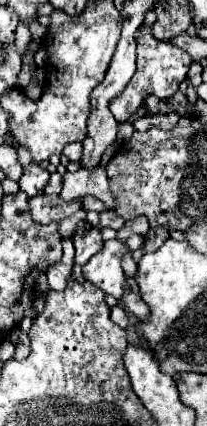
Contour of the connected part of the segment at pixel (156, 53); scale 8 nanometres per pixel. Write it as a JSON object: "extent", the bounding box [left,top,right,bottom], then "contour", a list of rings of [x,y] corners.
{"extent":[111,25,191,123],"contour":[[[143,25],[141,37],[137,39],[137,71],[135,71],[135,77],[131,77],[131,81],[123,89],[123,93],[119,97],[115,97],[115,101],[111,101],[111,113],[117,117],[119,123],[123,123],[137,111],[137,107],[143,103],[143,99],[147,95],[157,95],[159,99],[173,97],[175,91],[179,89],[181,81],[187,77],[189,65],[191,65],[191,57],[183,49],[173,47],[171,43],[157,41],[151,35],[151,27]]]}

